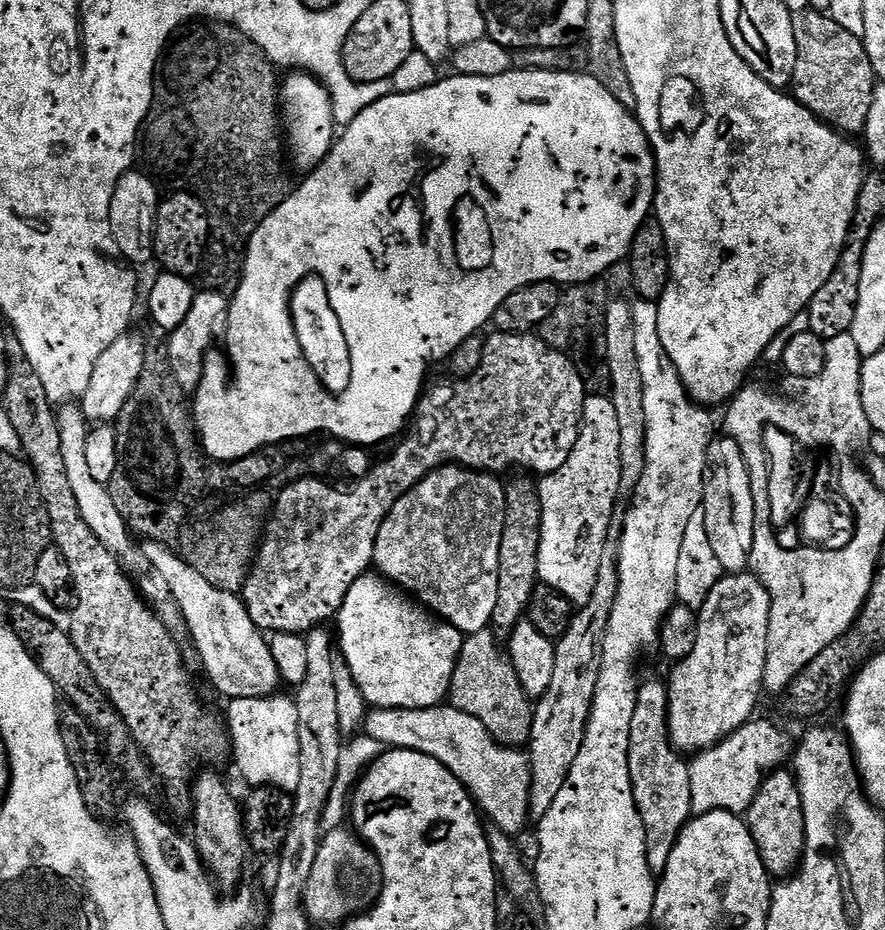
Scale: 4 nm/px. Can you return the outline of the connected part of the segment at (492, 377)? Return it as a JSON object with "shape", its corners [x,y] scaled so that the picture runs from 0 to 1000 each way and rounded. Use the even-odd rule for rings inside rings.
{"shape":[[[562,356],[560,361],[553,360],[547,367],[547,384],[545,394],[534,404],[528,406],[515,406],[510,411],[512,413],[497,413],[488,423],[476,425],[468,444],[468,451],[464,453],[463,460],[506,460],[506,501],[519,501],[521,503],[531,503],[540,508],[554,508],[566,510],[573,503],[593,503],[593,509],[605,510],[614,514],[624,508],[629,508],[644,492],[649,480],[653,475],[655,458],[660,451],[660,431],[662,420],[660,422],[660,409],[655,405],[653,397],[646,392],[647,384],[638,381],[632,373],[623,374],[615,366],[609,366],[606,359],[589,359],[585,357],[566,357]]]}

